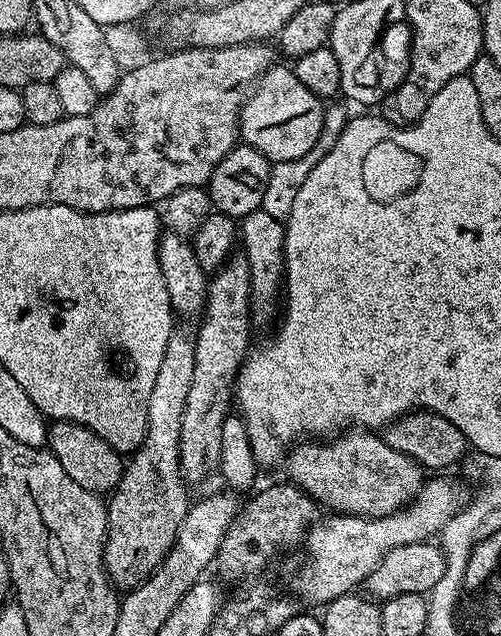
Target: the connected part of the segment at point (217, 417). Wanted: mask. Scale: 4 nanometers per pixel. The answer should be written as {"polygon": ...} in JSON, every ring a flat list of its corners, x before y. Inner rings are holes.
{"polygon":[[243,254,229,255,221,268,211,273,204,310,199,317,200,329,195,329,194,378,190,395,182,410,180,431,180,473,189,485,215,473,222,458,222,422,230,415,234,404,236,375,250,351,248,339,254,322,250,265]]}

